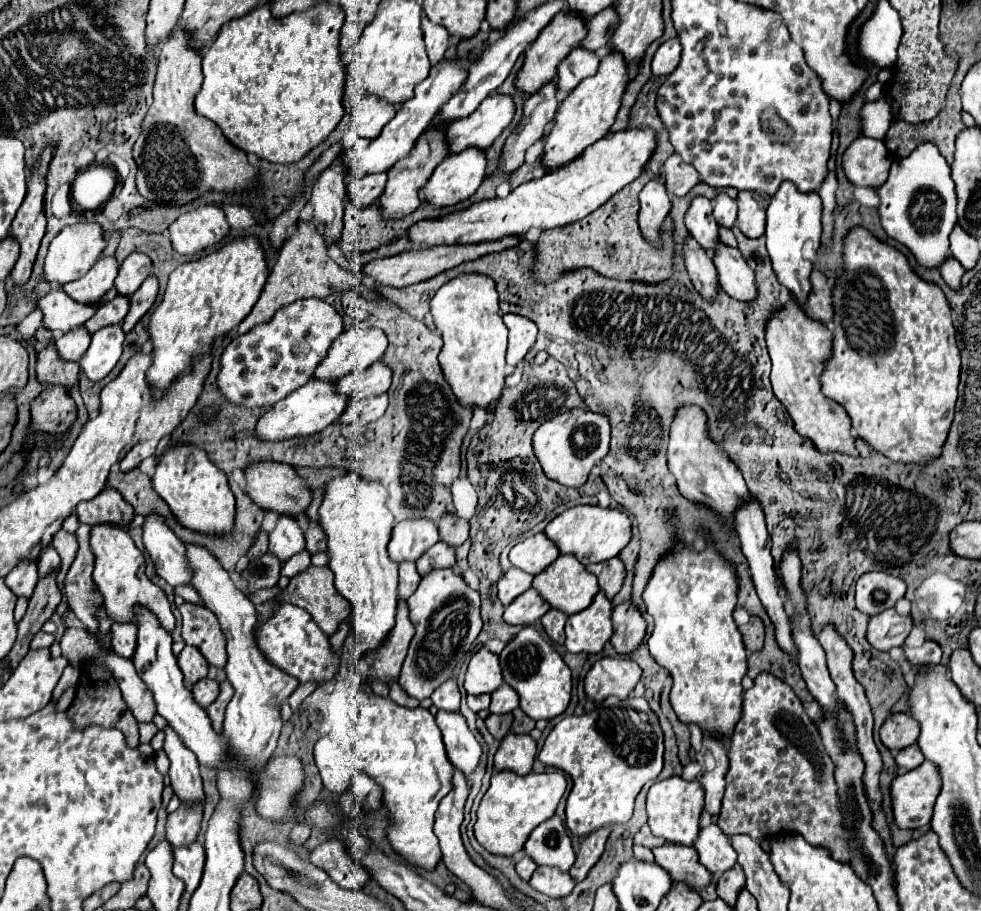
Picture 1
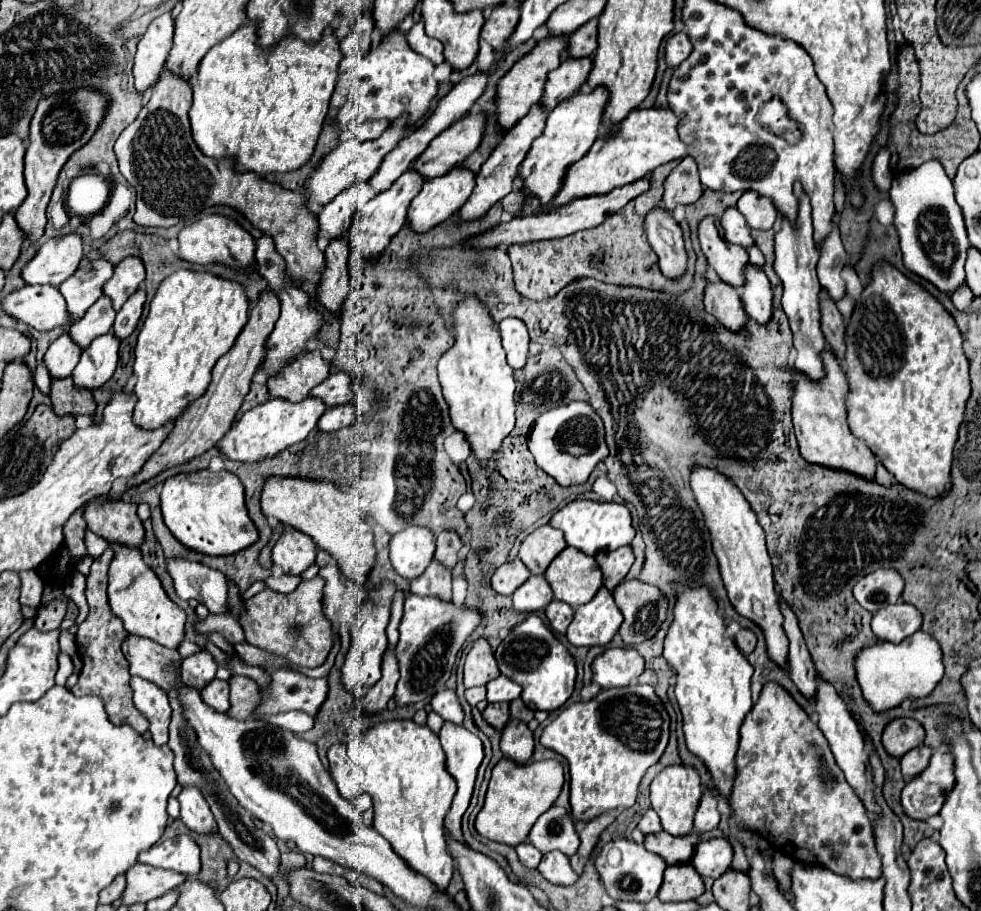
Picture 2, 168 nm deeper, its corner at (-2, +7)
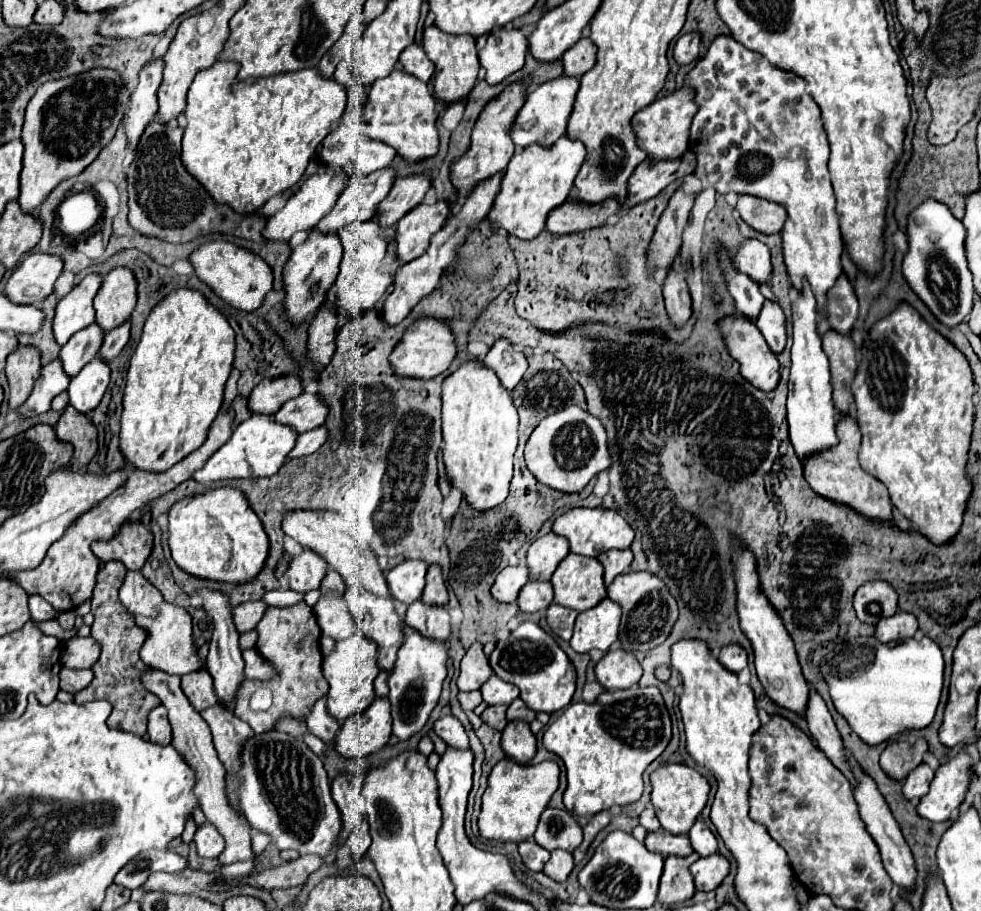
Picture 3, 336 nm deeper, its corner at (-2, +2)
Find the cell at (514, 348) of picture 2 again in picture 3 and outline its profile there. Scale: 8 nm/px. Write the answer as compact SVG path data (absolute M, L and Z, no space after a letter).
M500 340L486 354L484 366L494 370L500 384L510 392L522 380L522 376L528 368L528 362L526 362L526 356L522 352L516 352L510 342Z

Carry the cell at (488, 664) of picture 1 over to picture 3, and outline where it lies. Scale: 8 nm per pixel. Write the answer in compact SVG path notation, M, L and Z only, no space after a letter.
M474 642L462 662L460 662L460 676L458 676L458 688L462 692L470 692L470 690L480 690L480 686L492 676L492 668L488 664L486 654L482 652L482 644Z

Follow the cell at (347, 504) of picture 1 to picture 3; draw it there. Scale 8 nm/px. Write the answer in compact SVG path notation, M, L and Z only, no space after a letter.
M354 634L348 640L336 642L334 650L324 658L324 678L330 684L326 694L326 710L338 722L348 720L354 714L364 712L374 702L374 678L378 676L376 666L376 644L368 642L364 636Z

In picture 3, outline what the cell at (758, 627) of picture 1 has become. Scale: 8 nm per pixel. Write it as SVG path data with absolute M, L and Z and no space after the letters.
M736 644L724 646L718 654L718 660L726 670L738 674L742 668L746 668L746 650L742 646L736 646Z

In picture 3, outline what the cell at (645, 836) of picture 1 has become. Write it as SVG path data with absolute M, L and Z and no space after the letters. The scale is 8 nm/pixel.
M646 804L644 812L640 814L640 824L642 824L648 832L650 832L650 830L658 830L658 828L660 828L660 822L658 822L658 818L656 818L656 814L654 814L652 804Z

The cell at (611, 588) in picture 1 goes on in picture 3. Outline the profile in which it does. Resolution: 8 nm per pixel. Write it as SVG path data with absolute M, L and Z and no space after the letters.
M608 550L598 556L600 564L604 566L604 584L608 586L618 574L630 570L632 552L630 550Z

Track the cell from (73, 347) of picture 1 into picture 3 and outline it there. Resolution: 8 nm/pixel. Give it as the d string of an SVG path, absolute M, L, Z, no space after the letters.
M60 360L50 362L48 366L42 368L42 374L34 384L32 394L18 408L18 414L22 418L34 418L38 414L48 412L52 398L58 396L60 392L64 392L68 388L68 382L70 382L70 378L66 378L64 370L60 370Z

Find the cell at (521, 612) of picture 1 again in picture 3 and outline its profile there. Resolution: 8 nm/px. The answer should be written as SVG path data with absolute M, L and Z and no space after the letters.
M528 582L518 596L518 606L522 612L540 612L554 602L554 592L550 582Z

